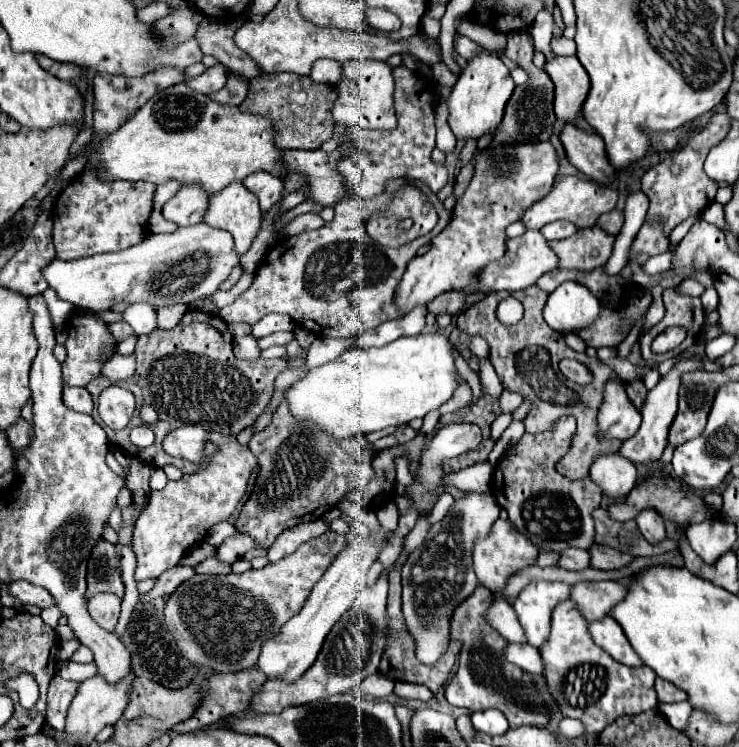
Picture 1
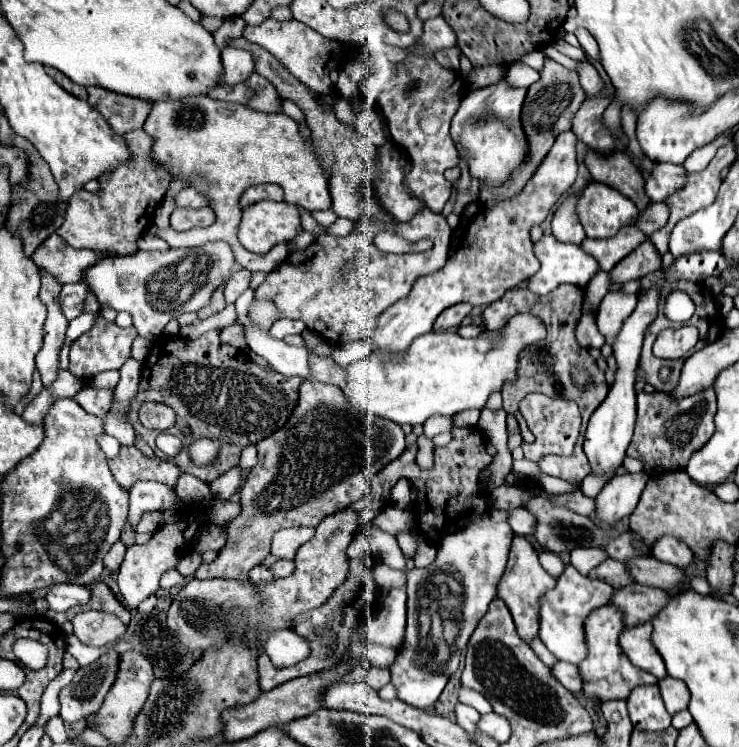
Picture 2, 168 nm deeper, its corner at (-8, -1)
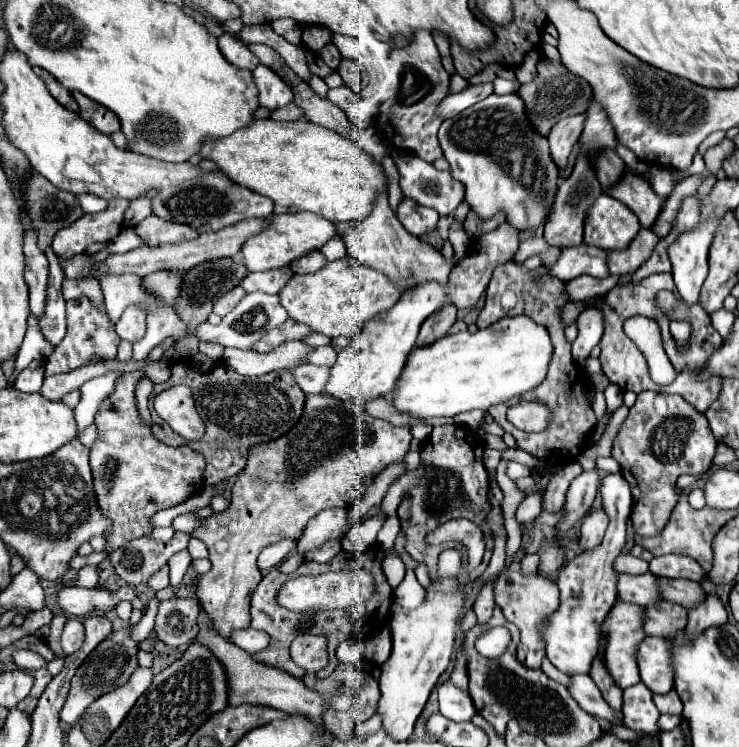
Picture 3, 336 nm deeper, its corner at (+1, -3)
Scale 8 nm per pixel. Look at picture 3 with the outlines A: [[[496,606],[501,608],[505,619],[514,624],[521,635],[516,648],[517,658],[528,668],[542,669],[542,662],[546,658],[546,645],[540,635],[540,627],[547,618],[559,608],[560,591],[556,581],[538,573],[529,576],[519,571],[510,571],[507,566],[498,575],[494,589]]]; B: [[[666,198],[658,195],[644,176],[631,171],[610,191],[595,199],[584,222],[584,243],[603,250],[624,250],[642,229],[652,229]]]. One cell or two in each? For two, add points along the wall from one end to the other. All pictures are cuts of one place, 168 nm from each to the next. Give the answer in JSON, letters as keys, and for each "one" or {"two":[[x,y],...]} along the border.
{"A":"one","B":{"two":[[605,193],[612,195],[625,204],[638,219],[642,228]]}}

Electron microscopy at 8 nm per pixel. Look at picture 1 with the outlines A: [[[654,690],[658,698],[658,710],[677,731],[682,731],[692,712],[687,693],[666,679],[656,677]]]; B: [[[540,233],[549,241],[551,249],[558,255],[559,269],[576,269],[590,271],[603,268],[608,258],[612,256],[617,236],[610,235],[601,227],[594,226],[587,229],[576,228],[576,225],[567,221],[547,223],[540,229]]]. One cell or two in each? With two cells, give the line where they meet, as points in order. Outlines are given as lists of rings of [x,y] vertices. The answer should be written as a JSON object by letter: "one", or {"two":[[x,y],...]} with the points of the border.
{"A":{"two":[[686,700],[672,702],[659,704]]},"B":{"two":[[579,230],[565,238],[549,242]]}}

